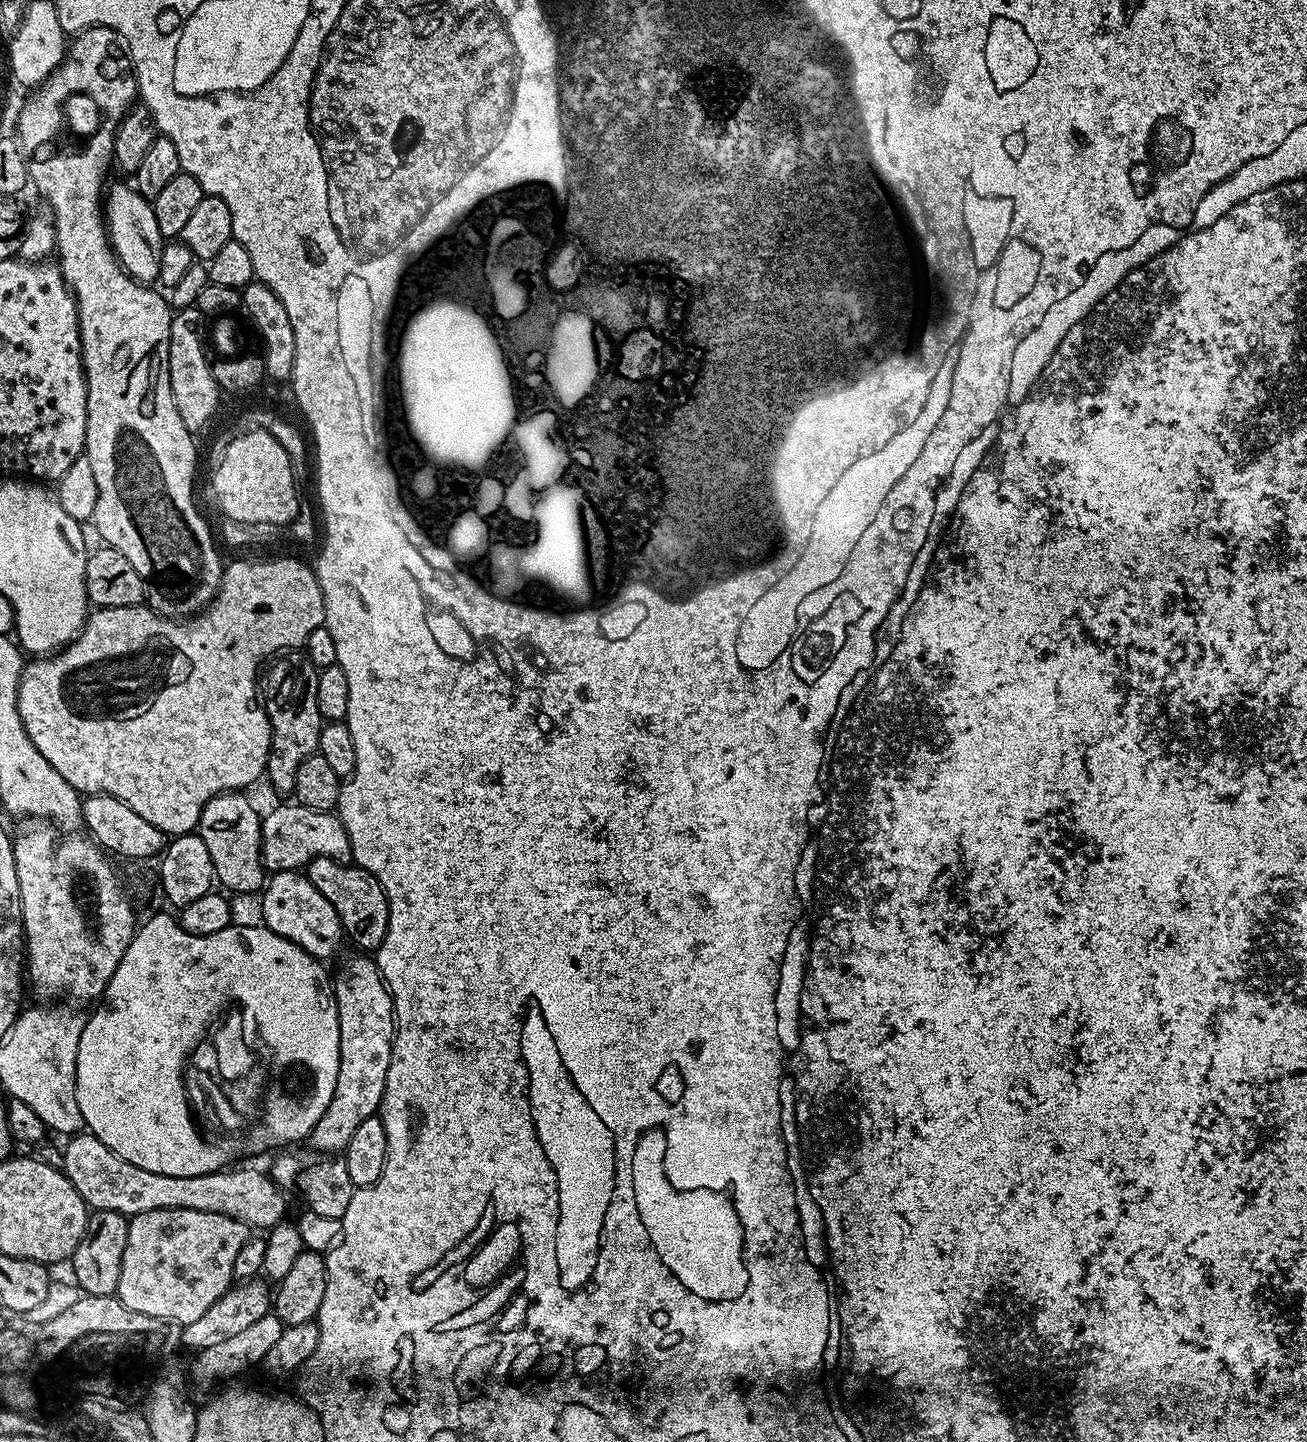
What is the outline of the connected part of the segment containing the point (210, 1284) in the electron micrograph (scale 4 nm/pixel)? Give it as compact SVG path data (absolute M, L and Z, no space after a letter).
M146 1210L146 1214L138 1214L128 1221L126 1250L122 1254L122 1274L118 1278L116 1296L130 1310L138 1310L138 1314L146 1314L150 1318L164 1320L167 1324L187 1326L198 1322L198 1318L202 1318L202 1314L206 1314L206 1310L210 1310L210 1306L214 1306L214 1302L218 1302L218 1298L222 1298L222 1294L226 1294L229 1288L233 1287L234 1258L238 1258L238 1250L242 1250L242 1246L249 1238L248 1225L230 1218L226 1214L210 1214L206 1210Z

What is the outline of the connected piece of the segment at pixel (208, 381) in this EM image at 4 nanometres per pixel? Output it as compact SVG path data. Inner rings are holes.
M195 306L179 309L172 317L170 326L170 386L174 394L174 406L182 414L182 422L189 432L198 430L216 412L222 393L212 373L212 364L204 353L204 344L196 333L196 323L202 320L202 314Z

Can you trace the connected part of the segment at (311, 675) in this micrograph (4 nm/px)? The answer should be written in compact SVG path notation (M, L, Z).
M300 650L277 655L267 668L262 676L262 707L268 715L272 737L266 780L272 783L274 791L291 794L294 790L294 777L298 774L298 766L302 766L306 758L317 755L316 747L322 727L318 710L320 674L314 662L310 662L310 658Z

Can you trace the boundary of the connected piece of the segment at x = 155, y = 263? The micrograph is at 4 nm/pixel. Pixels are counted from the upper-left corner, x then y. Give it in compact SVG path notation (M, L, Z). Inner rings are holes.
M116 184L111 188L112 185L103 197L102 211L112 252L128 275L142 284L151 285L156 282L152 280L160 276L160 259L164 256L166 237L158 230L158 222L154 218L150 201L139 196L135 187L128 185L127 188L124 184Z

